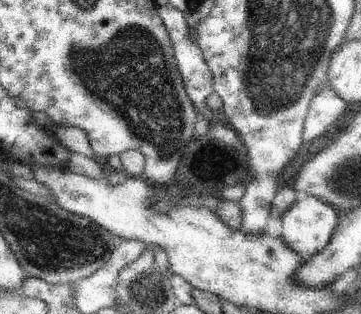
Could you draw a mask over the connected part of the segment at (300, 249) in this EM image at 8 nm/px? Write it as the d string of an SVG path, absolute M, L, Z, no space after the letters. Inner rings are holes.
M301 195L282 213L282 242L308 260L327 246L341 215L312 195Z

